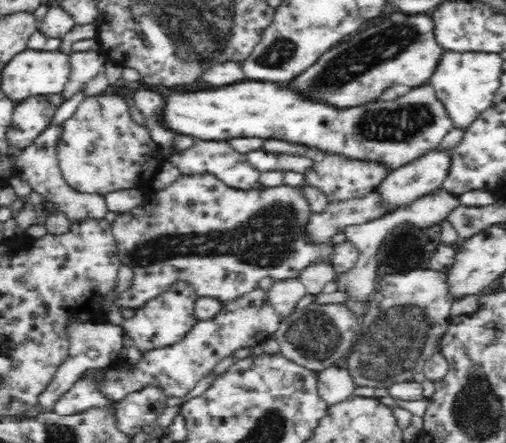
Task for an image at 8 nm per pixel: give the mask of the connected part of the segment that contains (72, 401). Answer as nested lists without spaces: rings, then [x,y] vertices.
[[[79,378],[67,391],[55,404],[53,410],[55,414],[65,416],[67,414],[77,414],[77,412],[85,411],[89,408],[113,405],[87,379]]]

